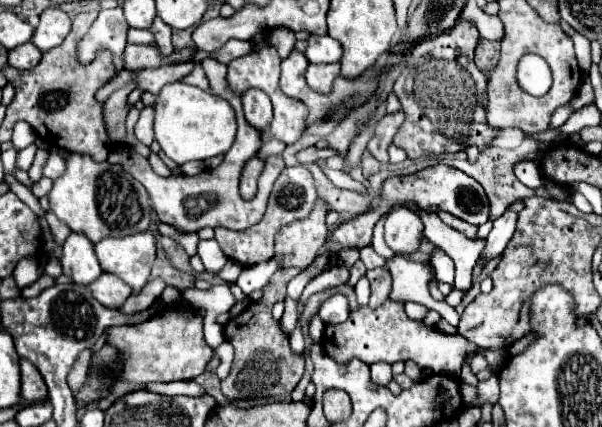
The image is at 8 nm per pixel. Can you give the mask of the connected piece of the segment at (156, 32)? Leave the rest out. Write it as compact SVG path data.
M155 18L149 30L153 32L153 36L155 36L155 40L157 40L157 46L163 50L163 54L165 54L165 56L173 54L173 46L171 46L171 28L169 28L163 20Z

